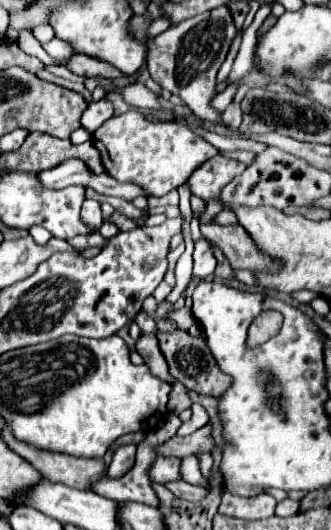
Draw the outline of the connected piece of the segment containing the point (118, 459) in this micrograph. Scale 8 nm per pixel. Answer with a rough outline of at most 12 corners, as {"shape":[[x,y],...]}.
{"shape":[[118,446],[108,476],[124,476],[132,468],[136,446]]}

